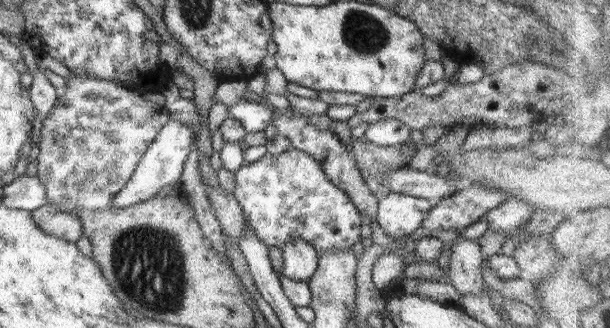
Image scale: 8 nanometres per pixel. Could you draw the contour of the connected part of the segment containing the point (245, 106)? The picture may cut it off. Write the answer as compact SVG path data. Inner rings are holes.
M242 99L242 101L231 105L228 111L229 116L240 121L248 133L258 133L270 125L273 109L272 104L262 105Z

